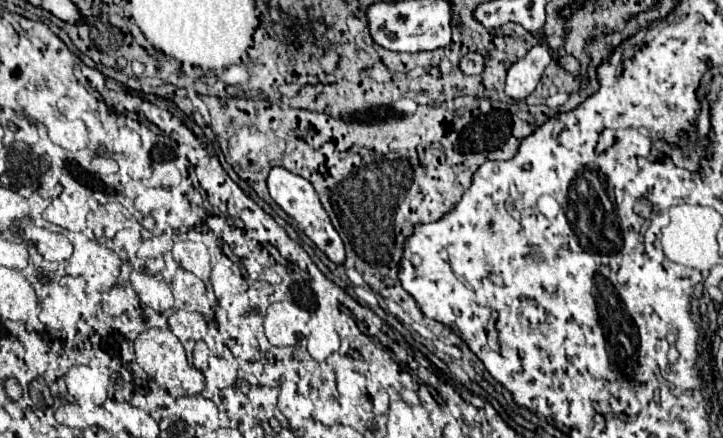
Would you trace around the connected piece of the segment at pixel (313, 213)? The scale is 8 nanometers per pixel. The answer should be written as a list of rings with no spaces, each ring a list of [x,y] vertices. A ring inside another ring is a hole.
[[[271,168],[269,178],[267,178],[267,186],[269,186],[269,194],[271,198],[297,222],[297,228],[301,232],[305,232],[315,246],[327,254],[327,258],[335,264],[343,264],[345,262],[345,250],[343,250],[343,242],[339,238],[339,234],[335,232],[325,208],[319,202],[319,196],[315,192],[315,188],[311,186],[311,182],[307,182],[305,178],[285,170],[285,168]]]

